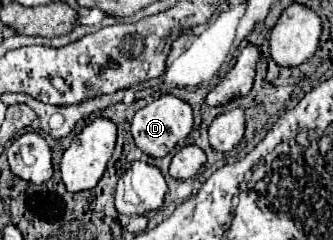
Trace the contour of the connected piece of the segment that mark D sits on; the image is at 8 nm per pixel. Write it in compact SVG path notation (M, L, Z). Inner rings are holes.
M166 94L166 96L160 96L158 100L150 102L148 106L144 106L142 110L138 110L134 114L134 120L132 120L132 138L136 142L136 146L152 156L152 158L164 158L168 152L172 152L192 130L192 108L190 104L186 104L184 100L172 96L172 94Z

